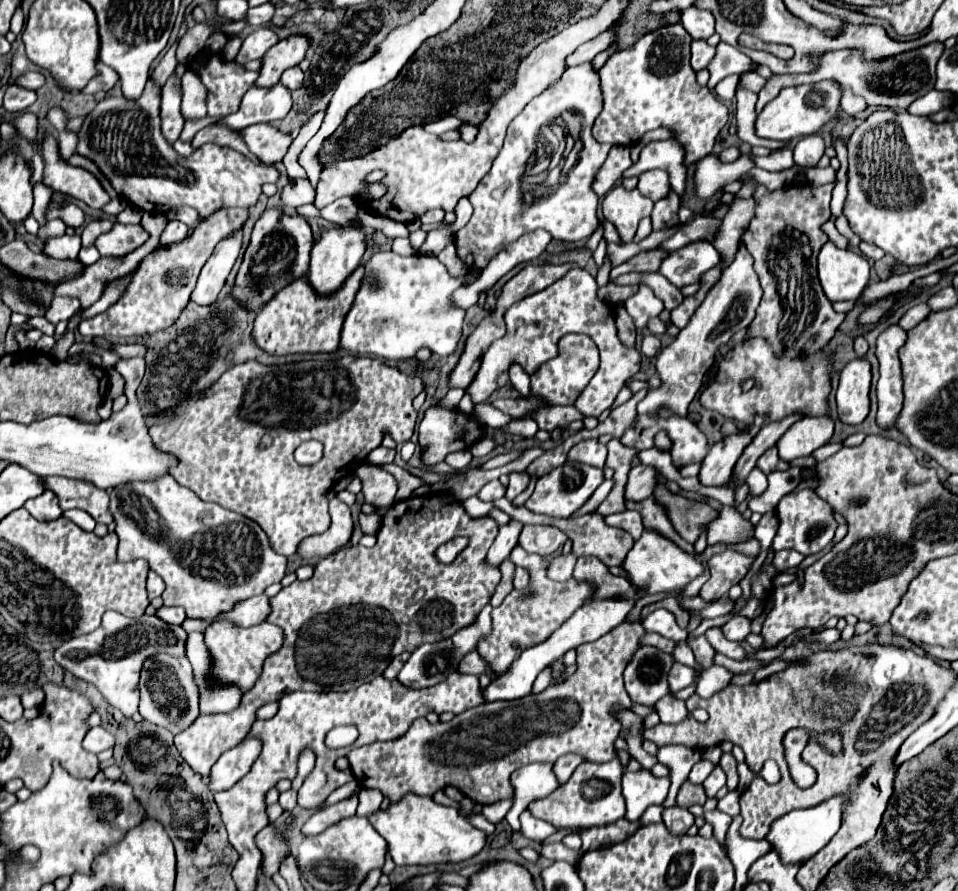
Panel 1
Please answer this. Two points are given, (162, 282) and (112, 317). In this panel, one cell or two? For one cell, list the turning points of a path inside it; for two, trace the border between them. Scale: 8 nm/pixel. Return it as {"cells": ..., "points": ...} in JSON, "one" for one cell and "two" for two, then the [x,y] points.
{"cells":"one","points":[[132,315]]}

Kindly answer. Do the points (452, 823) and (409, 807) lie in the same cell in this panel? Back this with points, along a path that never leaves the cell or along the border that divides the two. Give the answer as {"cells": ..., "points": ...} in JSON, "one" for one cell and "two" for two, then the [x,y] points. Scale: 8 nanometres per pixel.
{"cells":"one","points":[[430,815]]}

